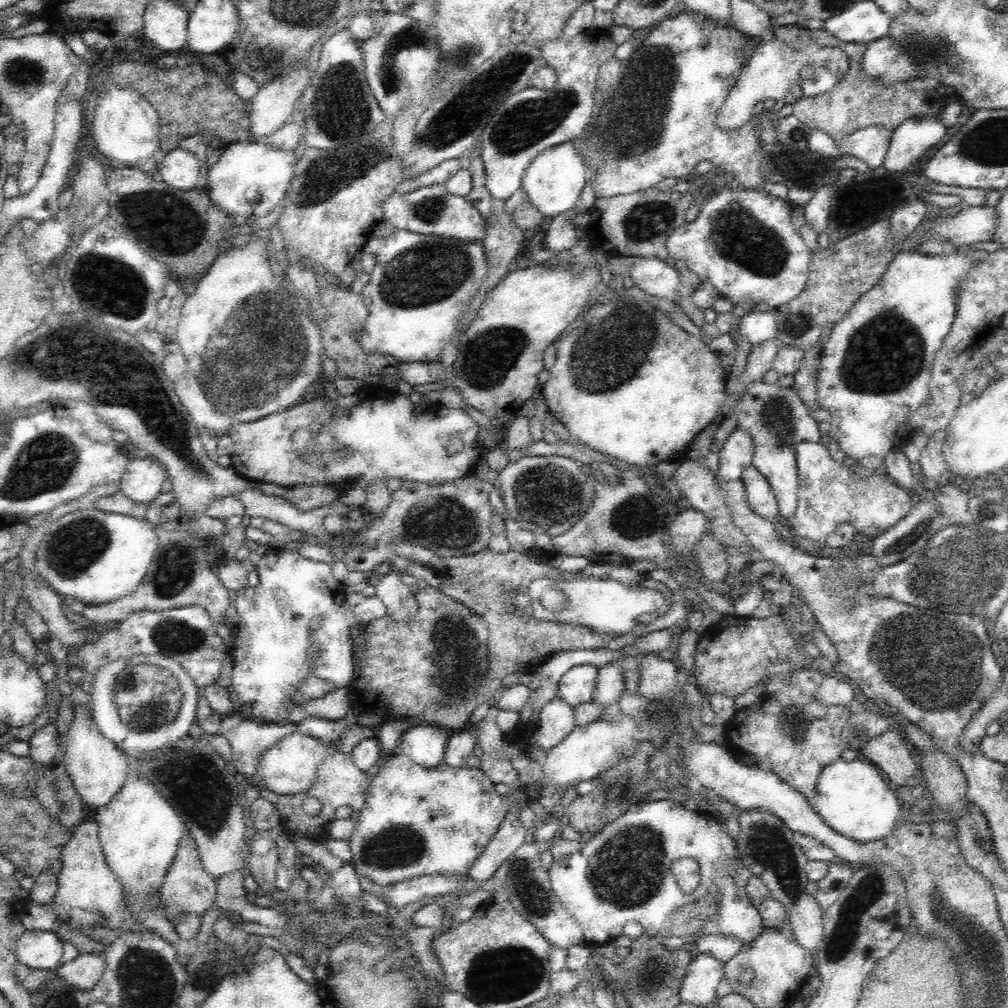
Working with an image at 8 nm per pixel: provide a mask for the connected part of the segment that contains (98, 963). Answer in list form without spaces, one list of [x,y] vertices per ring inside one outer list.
[[[80,953],[73,960],[61,963],[52,974],[74,988],[90,990],[98,983],[105,972],[104,968],[106,968],[104,953]]]

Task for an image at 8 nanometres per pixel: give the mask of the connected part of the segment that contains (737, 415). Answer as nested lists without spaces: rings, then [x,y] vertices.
[[[760,380],[746,386],[746,392],[736,400],[736,405],[730,416],[736,419],[736,429],[742,429],[754,439],[754,454],[751,464],[754,465],[770,483],[777,501],[779,516],[789,519],[798,508],[799,478],[797,469],[796,449],[799,442],[818,442],[821,437],[818,421],[808,411],[808,407],[798,398],[794,387],[782,387],[778,383],[767,384]]]

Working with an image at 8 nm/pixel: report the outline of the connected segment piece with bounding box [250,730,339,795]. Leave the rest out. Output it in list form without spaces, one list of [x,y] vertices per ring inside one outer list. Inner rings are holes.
[[[297,730],[284,736],[278,743],[272,744],[269,750],[266,750],[259,761],[259,772],[250,782],[258,788],[264,786],[278,795],[306,792],[312,786],[312,780],[316,778],[322,762],[338,750],[338,740],[334,743],[324,743],[316,738],[302,735]]]

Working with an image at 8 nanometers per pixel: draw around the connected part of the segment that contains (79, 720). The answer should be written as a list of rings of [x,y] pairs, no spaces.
[[[89,704],[76,709],[74,722],[63,743],[62,757],[68,775],[85,804],[101,807],[106,806],[129,779],[130,759],[114,742],[104,738],[91,714]]]

